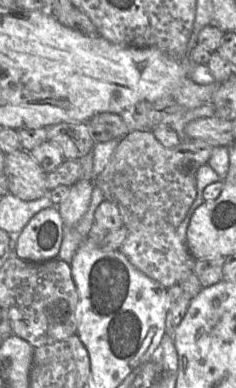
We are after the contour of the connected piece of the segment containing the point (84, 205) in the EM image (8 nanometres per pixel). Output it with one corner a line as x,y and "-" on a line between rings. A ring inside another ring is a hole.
77,181
69,187
69,193
65,200
56,207
62,217
65,228
74,227
87,212
92,192
93,181

